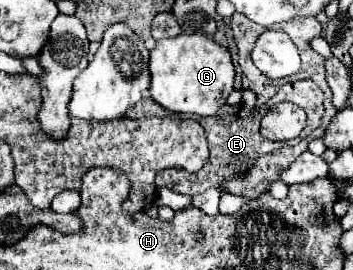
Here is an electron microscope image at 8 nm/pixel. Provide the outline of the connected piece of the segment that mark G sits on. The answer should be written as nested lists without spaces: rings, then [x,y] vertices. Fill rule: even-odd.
[[[178,34],[174,38],[164,38],[156,42],[156,48],[150,52],[150,98],[162,108],[176,114],[194,114],[194,116],[216,116],[218,110],[226,104],[226,98],[234,90],[234,64],[228,48],[216,44],[208,36],[200,34]]]

